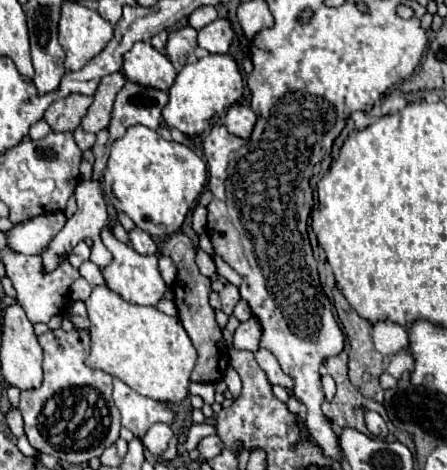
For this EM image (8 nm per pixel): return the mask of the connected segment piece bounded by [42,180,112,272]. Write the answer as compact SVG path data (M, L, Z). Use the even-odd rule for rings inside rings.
M84 180L76 186L76 202L78 202L78 210L72 218L66 220L64 228L54 236L54 240L50 242L48 250L42 254L42 260L44 260L44 270L50 272L52 268L56 268L56 264L60 264L60 258L64 254L68 254L78 242L86 240L86 238L92 238L93 246L91 247L90 261L95 263L100 268L104 268L112 261L112 254L102 243L100 237L100 230L104 226L110 224L110 216L106 212L106 202L104 202L104 182L102 180Z

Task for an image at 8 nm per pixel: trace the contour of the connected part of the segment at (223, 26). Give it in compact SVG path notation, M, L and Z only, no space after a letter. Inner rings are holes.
M218 18L198 32L198 46L212 54L226 54L234 42L234 28L228 18Z

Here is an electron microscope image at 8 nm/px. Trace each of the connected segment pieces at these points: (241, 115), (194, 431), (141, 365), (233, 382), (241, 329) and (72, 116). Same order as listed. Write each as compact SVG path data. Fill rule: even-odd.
M234 104L228 110L226 122L224 122L228 132L240 138L250 138L254 124L256 124L256 114L248 106L242 106L242 104Z
M206 423L193 425L188 431L186 442L178 445L178 453L183 454L185 451L193 450L204 436L214 434L216 434L215 426Z
M96 286L86 300L86 308L92 336L90 356L86 358L90 368L108 372L138 394L158 402L180 404L186 398L196 350L176 316L168 316L156 306L128 304L108 286Z
M228 367L224 374L226 375L224 375L223 380L227 384L230 393L233 394L231 399L225 399L222 402L222 406L226 408L230 407L240 396L242 390L242 381L238 373L232 367Z
M250 318L242 322L234 332L234 348L238 350L258 350L258 338L260 338L260 324L256 318Z
M72 94L64 100L56 100L44 112L44 120L52 128L52 132L74 132L86 114L88 106L92 104L90 96Z

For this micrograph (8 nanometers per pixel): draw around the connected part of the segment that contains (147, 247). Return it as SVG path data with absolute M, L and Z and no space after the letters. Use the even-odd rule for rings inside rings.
M134 228L128 232L128 238L130 238L130 244L132 248L138 252L138 254L156 254L156 244L154 240L150 238L148 232L140 230L140 228Z

